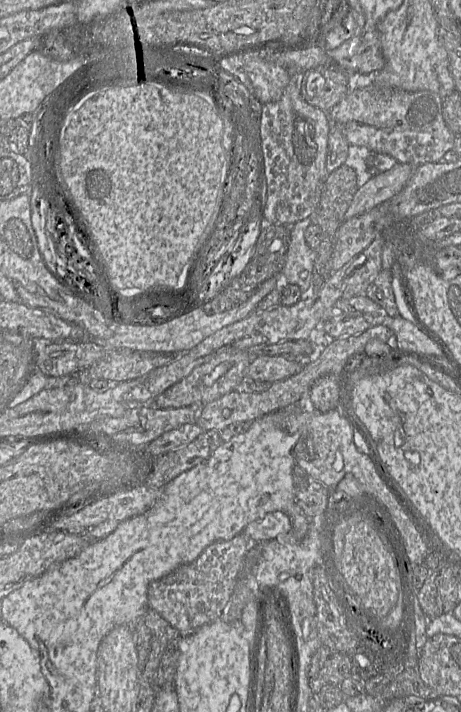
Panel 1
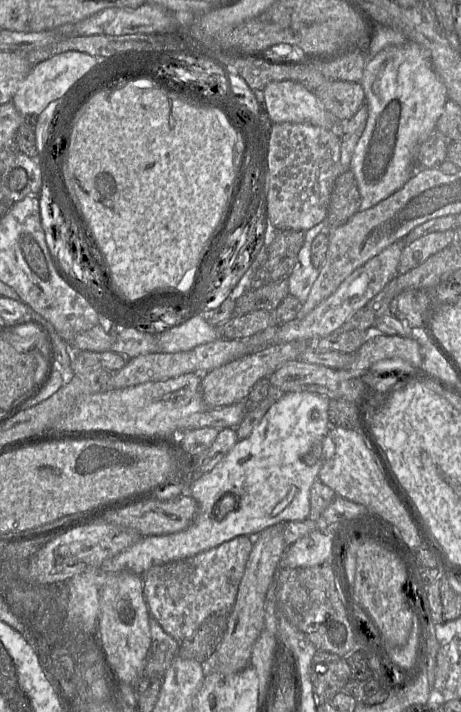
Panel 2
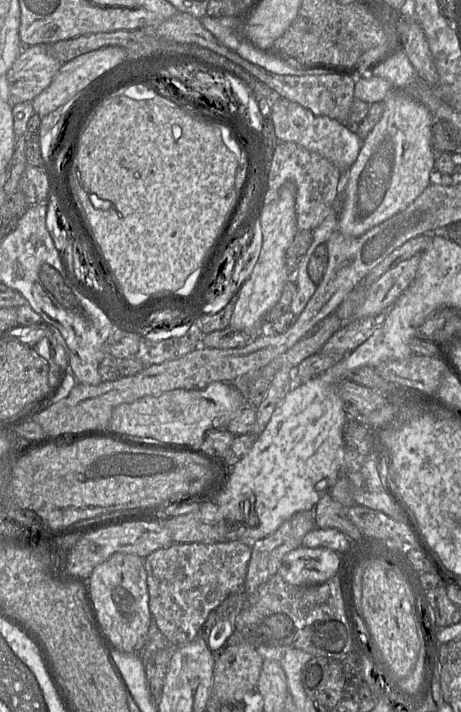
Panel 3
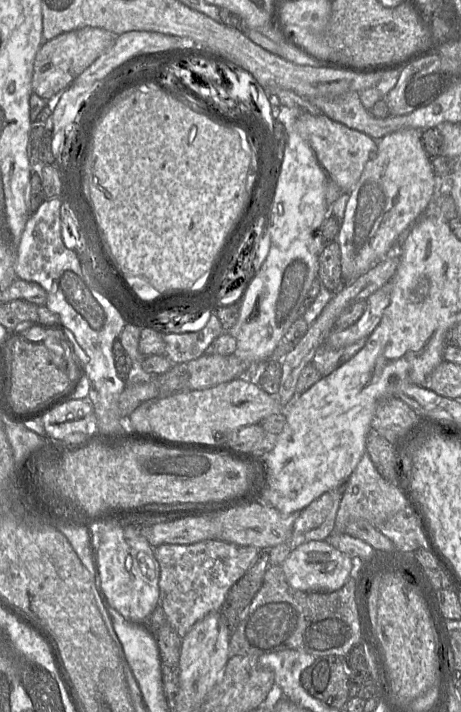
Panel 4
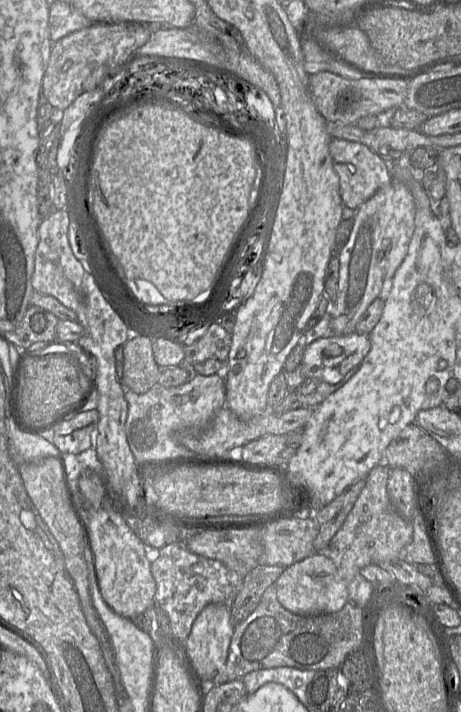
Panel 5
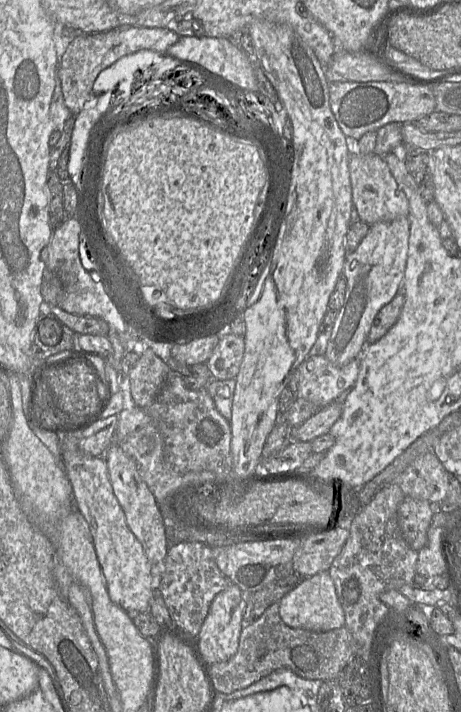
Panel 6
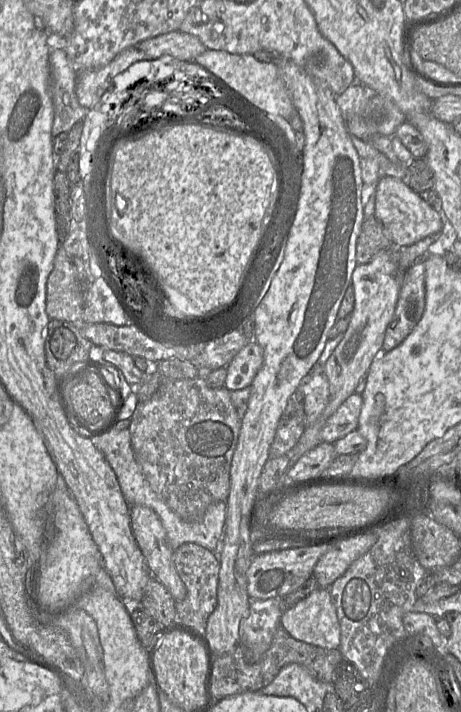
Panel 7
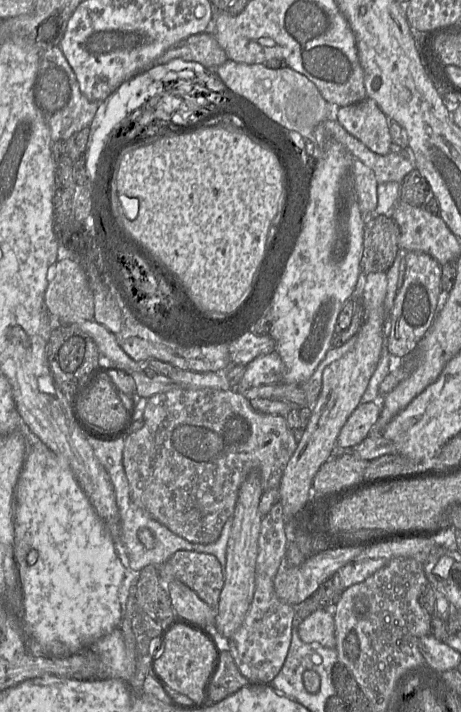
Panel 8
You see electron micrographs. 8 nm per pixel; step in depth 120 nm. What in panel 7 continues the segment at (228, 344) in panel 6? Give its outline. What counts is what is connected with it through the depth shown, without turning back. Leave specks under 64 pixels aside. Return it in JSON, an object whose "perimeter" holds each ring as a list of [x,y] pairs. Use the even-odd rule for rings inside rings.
{"perimeter":[[[248,342],[227,365],[224,387],[230,392],[250,387],[263,361],[261,346],[257,342]]]}

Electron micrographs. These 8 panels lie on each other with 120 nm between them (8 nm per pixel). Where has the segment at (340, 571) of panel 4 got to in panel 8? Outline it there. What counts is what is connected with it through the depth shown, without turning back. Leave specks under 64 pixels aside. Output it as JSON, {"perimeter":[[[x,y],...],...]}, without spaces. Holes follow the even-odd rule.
{"perimeter":[[[317,609],[309,614],[298,624],[297,632],[306,643],[336,648],[335,619],[327,609]]]}

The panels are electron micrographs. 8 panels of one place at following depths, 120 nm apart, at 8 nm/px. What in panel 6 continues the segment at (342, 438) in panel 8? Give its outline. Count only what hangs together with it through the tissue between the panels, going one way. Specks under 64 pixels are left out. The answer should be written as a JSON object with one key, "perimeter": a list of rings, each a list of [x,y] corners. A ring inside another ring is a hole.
{"perimeter":[[[351,390],[343,392],[333,403],[320,408],[304,423],[293,430],[293,441],[311,442],[315,438],[328,434],[332,426],[342,415],[343,402]]]}

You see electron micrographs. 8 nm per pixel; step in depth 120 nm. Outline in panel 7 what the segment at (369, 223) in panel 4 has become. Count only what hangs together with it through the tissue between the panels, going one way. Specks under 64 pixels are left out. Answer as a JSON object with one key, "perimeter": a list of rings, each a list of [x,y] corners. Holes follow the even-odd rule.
{"perimeter":[[[393,246],[391,249],[379,252],[370,262],[358,264],[353,271],[351,285],[355,302],[348,328],[324,365],[329,383],[328,404],[320,417],[305,427],[298,443],[287,455],[291,460],[291,466],[305,453],[322,443],[321,431],[327,420],[349,396],[355,393],[359,383],[366,378],[372,362],[384,351],[385,332],[393,318],[405,273],[401,271],[395,260],[395,248]]]}

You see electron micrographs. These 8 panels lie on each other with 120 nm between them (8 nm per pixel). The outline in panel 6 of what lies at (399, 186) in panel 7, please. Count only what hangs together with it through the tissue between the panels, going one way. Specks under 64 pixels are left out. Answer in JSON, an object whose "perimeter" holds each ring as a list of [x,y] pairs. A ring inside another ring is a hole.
{"perimeter":[[[352,154],[349,159],[352,202],[361,222],[373,225],[408,217],[409,202],[398,186],[383,157],[372,154]]]}

